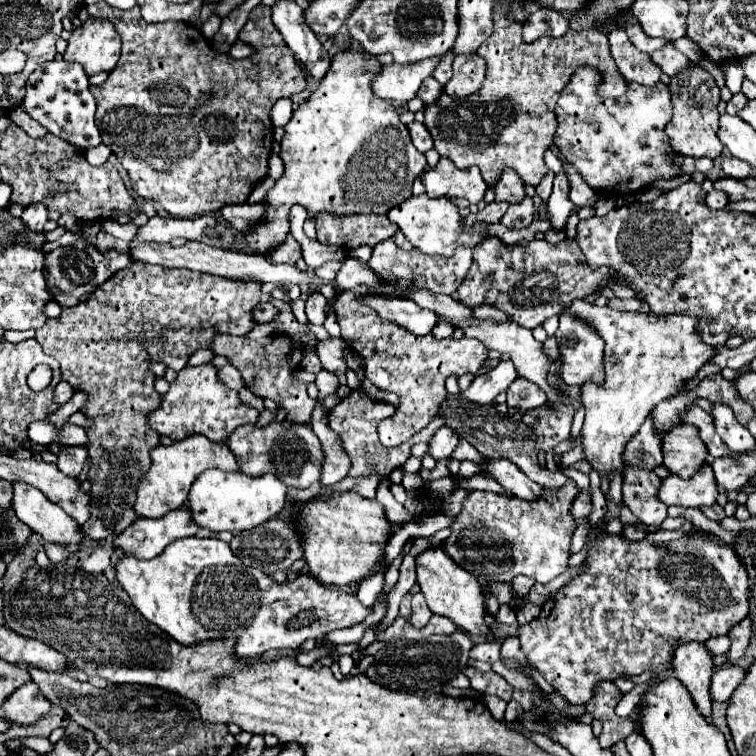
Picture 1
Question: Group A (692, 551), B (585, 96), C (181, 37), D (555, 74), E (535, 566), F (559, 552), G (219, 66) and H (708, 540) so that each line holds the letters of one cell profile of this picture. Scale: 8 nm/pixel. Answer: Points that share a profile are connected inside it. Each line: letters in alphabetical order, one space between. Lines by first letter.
A H
B
C G
D
E F

